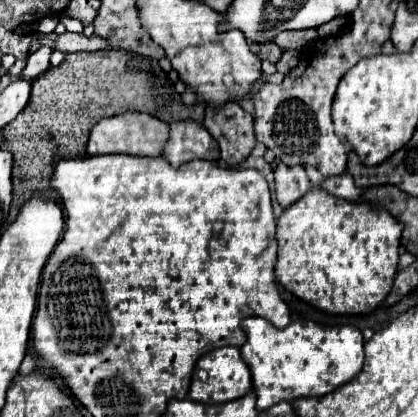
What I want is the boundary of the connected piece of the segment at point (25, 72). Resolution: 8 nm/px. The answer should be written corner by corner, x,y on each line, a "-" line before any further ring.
42,47
38,49
36,53
32,53
26,61
26,67
22,69
20,77
26,79
26,81
34,81
38,75
42,75
48,67
50,67
50,53
52,49
50,47

